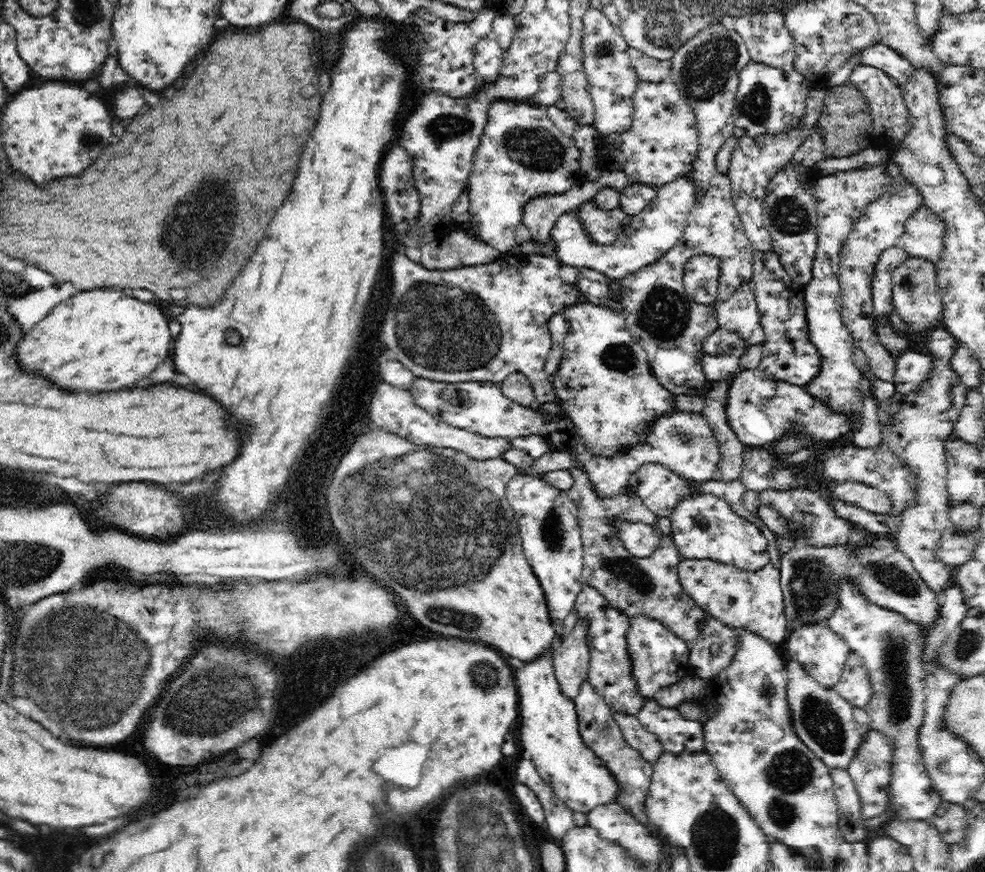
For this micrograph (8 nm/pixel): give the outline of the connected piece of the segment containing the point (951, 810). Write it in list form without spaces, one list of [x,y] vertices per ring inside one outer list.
[[[943,801],[930,820],[931,825],[949,845],[959,843],[966,835],[967,810],[963,805]]]

